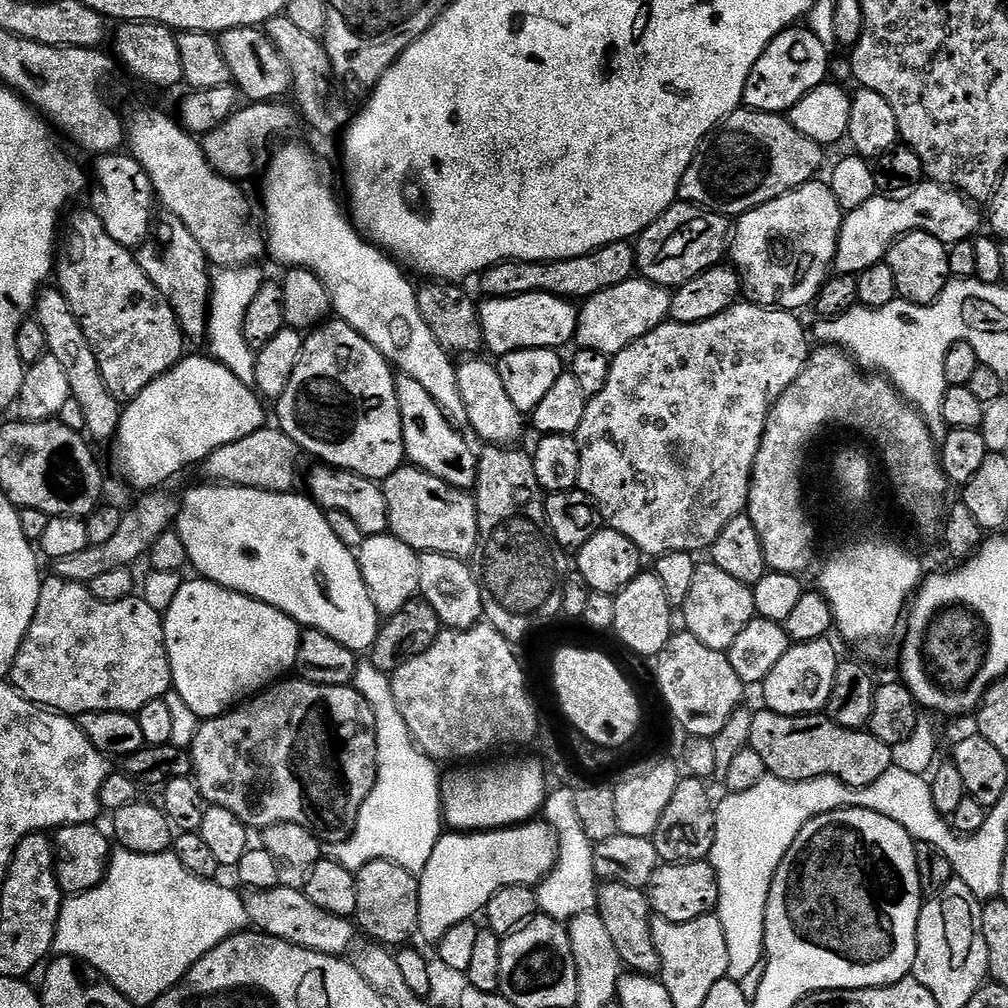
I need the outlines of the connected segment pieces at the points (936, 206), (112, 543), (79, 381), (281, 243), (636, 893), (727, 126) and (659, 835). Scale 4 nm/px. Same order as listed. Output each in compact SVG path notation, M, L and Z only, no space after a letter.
M921 182L911 192L895 198L888 194L872 196L870 202L862 202L862 206L847 213L840 225L835 271L841 276L856 276L870 270L870 266L885 263L893 242L907 232L925 232L949 246L972 240L981 231L980 220L982 224L982 212L980 216L976 208L979 207L956 189L931 182Z
M148 490L143 493L144 496L132 509L127 509L122 518L122 526L118 526L118 531L113 534L107 542L93 544L82 554L69 554L67 558L55 561L55 575L63 580L78 582L88 585L94 578L99 578L101 574L110 570L122 570L135 565L135 560L147 557L150 546L158 542L158 534L169 531L173 527L178 511L177 505L172 504L170 497L164 493L164 490Z
M45 287L36 297L34 319L39 322L42 331L46 334L48 355L58 358L62 370L66 370L72 399L82 405L82 414L86 414L84 432L93 441L111 441L120 425L121 401L116 400L110 394L110 390L102 378L102 370L98 370L98 358L94 358L94 350L90 346L90 342L86 342L86 334L82 334L82 326L78 322L78 318L74 318L74 310L70 310L70 302L66 302L59 287Z
M292 142L281 143L271 153L262 176L264 178L262 220L266 225L267 255L269 257L272 255L278 263L285 264L285 269L304 268L314 273L328 291L331 311L339 319L358 334L362 334L366 342L373 344L388 359L393 369L414 378L414 382L418 382L418 386L422 386L422 390L426 390L426 394L430 394L430 398L438 402L438 406L448 416L451 424L467 425L466 406L462 402L462 394L458 391L456 364L453 357L436 341L430 326L426 326L418 310L417 285L412 285L404 277L405 269L389 253L369 242L357 231L345 209L344 212L340 209L335 194L324 185L324 180L320 177L320 168L316 165L315 154L300 144L288 143Z
M603 881L597 889L596 911L614 941L614 950L618 950L621 965L638 976L659 977L660 959L652 936L652 911L647 893L641 888L613 881Z
M741 107L731 112L721 124L698 146L690 166L680 183L679 199L697 208L707 208L719 216L739 218L743 212L754 210L798 186L815 181L816 171L824 160L825 149L815 144L806 134L798 134L792 123L774 112L755 112L753 108Z
M685 775L670 798L662 819L658 821L658 830L651 836L657 848L659 859L666 864L685 864L695 860L708 860L712 855L716 837L716 804L708 793L709 785L696 776Z

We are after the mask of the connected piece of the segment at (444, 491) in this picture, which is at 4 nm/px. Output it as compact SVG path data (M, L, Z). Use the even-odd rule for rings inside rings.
M402 466L383 480L386 511L390 514L388 532L416 552L446 554L467 561L478 542L478 510L471 491L455 488L442 478L415 466Z

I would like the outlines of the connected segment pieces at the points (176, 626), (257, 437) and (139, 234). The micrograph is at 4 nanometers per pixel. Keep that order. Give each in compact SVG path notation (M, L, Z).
M185 579L181 583L174 602L170 602L170 606L162 613L164 617L164 645L166 646L166 654L168 655L170 670L172 671L173 689L182 698L182 702L186 702L186 706L190 706L190 710L194 710L194 714L199 716L201 721L206 721L222 715L223 712L232 711L237 704L255 696L257 692L263 692L265 688L277 683L281 678L287 677L296 666L298 642L300 641L302 628L301 625L297 624L295 620L291 620L282 610L278 610L266 602L255 600L246 594L235 592L229 588L223 588L222 585L216 584L213 580L195 579Z
M265 426L260 428L254 434L250 434L246 438L238 438L238 442L230 442L226 446L222 446L218 450L214 450L214 454L210 454L205 460L202 462L202 469L204 468L204 476L203 479L208 482L215 482L218 484L233 484L234 486L238 486L239 488L253 488L254 490L266 490L267 492L290 492L293 491L297 486L296 483L301 483L302 480L302 472L300 476L300 456L302 457L302 449L296 445L291 438L285 434L285 432L281 432L279 427L276 426Z
M109 154L99 157L95 163L96 176L94 172L94 179L90 184L91 211L95 212L97 218L102 222L102 226L106 226L106 234L110 234L110 238L114 238L114 242L118 242L123 248L139 249L153 231L154 215L152 216L152 211L158 208L156 191L152 189L152 183L146 170L131 154Z

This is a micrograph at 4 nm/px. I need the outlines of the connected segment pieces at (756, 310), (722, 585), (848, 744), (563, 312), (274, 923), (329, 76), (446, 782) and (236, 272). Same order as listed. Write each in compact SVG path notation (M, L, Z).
M737 302L706 322L659 324L650 334L638 338L638 342L626 346L626 350L611 357L610 379L606 381L606 386L600 393L589 399L586 414L582 414L582 426L574 433L576 441L580 443L582 458L578 488L592 499L592 503L600 512L601 521L618 534L625 535L645 557L655 558L671 552L700 554L703 548L704 551L711 549L713 542L718 538L718 534L722 534L726 525L747 509L752 471L766 430L768 411L808 365L810 336L796 316L799 315L788 310L763 308L761 304L751 302Z
M701 563L694 574L694 583L690 585L682 615L683 627L694 634L698 642L710 646L710 650L727 652L730 646L734 646L734 638L738 638L738 634L742 634L742 630L746 630L756 616L751 587L738 582L738 578L730 578L730 574L726 574L726 570L718 570L716 564Z
M757 711L750 726L750 746L766 762L768 775L790 782L837 776L847 788L867 788L894 765L893 745L878 742L867 730L846 730L824 714L787 716Z
M531 292L521 296L488 298L479 305L480 325L484 335L484 348L499 358L531 348L563 349L563 344L572 344L576 339L576 327L580 317L577 305L563 296Z
M278 887L249 891L244 896L244 905L248 923L253 929L263 932L265 936L302 946L306 950L343 957L344 951L355 942L356 936L358 937L358 929L349 917L335 916L322 910L322 906L314 906L314 902L310 902L310 898L306 898L304 891L299 888Z
M287 14L267 20L262 26L262 31L268 35L270 42L274 42L274 46L278 46L278 54L282 54L282 58L286 58L290 66L292 71L291 95L296 96L294 104L303 123L309 124L320 136L332 136L336 131L339 133L345 127L346 120L343 120L342 109L332 108L334 73L328 52L324 49L323 39L314 34L306 34L297 24L290 22Z
M504 760L485 768L456 766L453 772L445 771L440 782L443 823L457 832L486 832L531 821L543 809L550 791L545 765L536 760Z
M259 267L221 268L212 272L212 301L208 307L208 335L206 344L212 347L211 355L219 360L234 378L243 384L255 385L254 366L256 352L246 342L244 323L246 322L246 306L254 302L258 290L266 282L266 276L259 272Z

